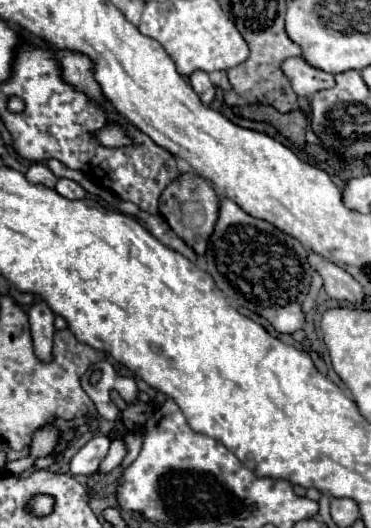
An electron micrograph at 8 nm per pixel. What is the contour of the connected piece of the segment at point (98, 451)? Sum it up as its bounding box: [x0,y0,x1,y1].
[69,436,109,476]

